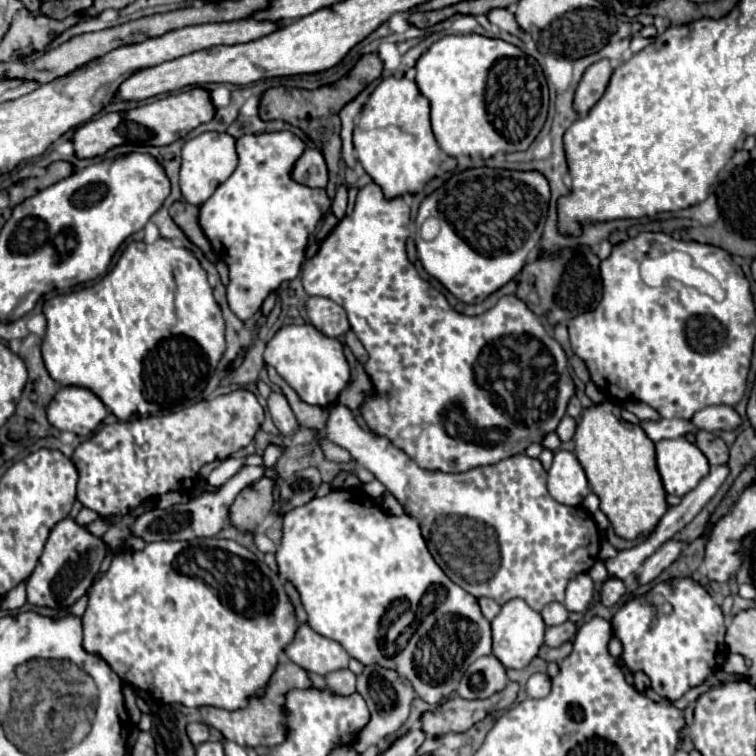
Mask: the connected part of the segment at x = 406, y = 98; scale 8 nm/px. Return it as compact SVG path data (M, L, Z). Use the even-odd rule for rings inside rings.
M387 76L371 92L365 102L359 122L353 130L353 144L357 148L357 160L365 172L383 188L387 198L403 196L405 192L423 190L443 160L443 152L431 132L429 102L419 94L415 80L405 76Z

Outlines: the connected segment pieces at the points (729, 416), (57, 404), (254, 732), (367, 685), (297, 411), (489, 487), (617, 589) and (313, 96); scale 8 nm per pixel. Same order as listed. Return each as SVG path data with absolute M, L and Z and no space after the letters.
M707 406L707 410L699 410L699 414L695 414L693 424L699 430L731 430L735 426L739 426L739 416L731 406Z
M65 386L47 406L49 422L59 430L89 436L107 416L105 404L87 388Z
M281 660L277 670L273 672L265 696L261 698L251 698L247 708L243 710L223 710L223 708L215 708L215 706L203 706L201 714L203 714L203 722L209 726L215 726L227 740L237 742L239 746L253 746L253 748L273 748L283 744L283 738L287 738L287 710L283 710L283 702L285 702L285 694L291 690L309 690L313 684L309 680L309 674L295 666L291 660Z
M367 666L361 676L357 676L357 692L363 696L369 708L369 722L367 726L357 734L357 740L353 742L353 748L357 752L363 752L371 744L379 744L383 738L397 732L411 712L411 702L415 698L415 690L407 678L401 678L395 670L387 670L381 666Z
M267 366L267 374L269 374L269 380L273 384L277 384L281 388L281 392L285 394L297 422L303 426L303 428L313 428L313 430L323 430L323 408L321 406L307 406L299 400L299 396L295 394L295 390L275 372L273 366Z
M343 404L329 406L327 438L345 448L359 466L373 472L385 490L399 500L403 510L411 518L417 518L435 562L457 586L475 598L487 596L499 606L513 598L523 598L533 610L541 612L545 604L563 602L567 582L581 572L589 572L597 560L601 538L595 520L585 508L567 506L551 498L547 492L547 472L537 458L515 454L493 466L477 466L475 470L467 470L463 474L423 470L415 466L415 462L411 462L403 450L391 446L387 438L379 438L379 434L363 430L355 422L353 412Z
M617 578L605 580L605 582L601 584L601 588L599 588L601 604L603 604L603 606L613 606L613 604L617 604L619 598L623 596L623 592L625 592L625 586L623 586L621 580L617 580Z
M365 54L357 60L357 64L353 66L353 70L343 76L341 80L337 80L331 86L321 86L315 90L299 90L299 88L269 88L263 92L261 102L259 102L259 116L261 120L285 120L297 128L301 128L305 134L309 134L309 138L313 140L313 144L317 148L323 148L321 154L325 156L327 168L329 168L329 184L327 184L327 192L335 194L337 188L337 172L339 172L339 158L341 158L341 138L339 138L339 130L341 130L341 122L339 122L339 110L353 100L369 82L377 80L383 72L383 64L379 60L377 54Z

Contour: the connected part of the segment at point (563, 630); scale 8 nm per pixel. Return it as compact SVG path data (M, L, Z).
M565 622L565 624L559 624L559 626L551 626L545 630L545 644L547 646L561 646L563 642L567 640L573 640L575 638L575 624L573 622Z

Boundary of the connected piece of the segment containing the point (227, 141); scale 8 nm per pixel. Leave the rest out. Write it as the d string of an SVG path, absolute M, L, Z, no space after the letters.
M203 132L183 146L183 164L181 164L181 192L189 204L201 206L219 184L223 184L233 170L237 168L237 152L235 138L227 132Z

